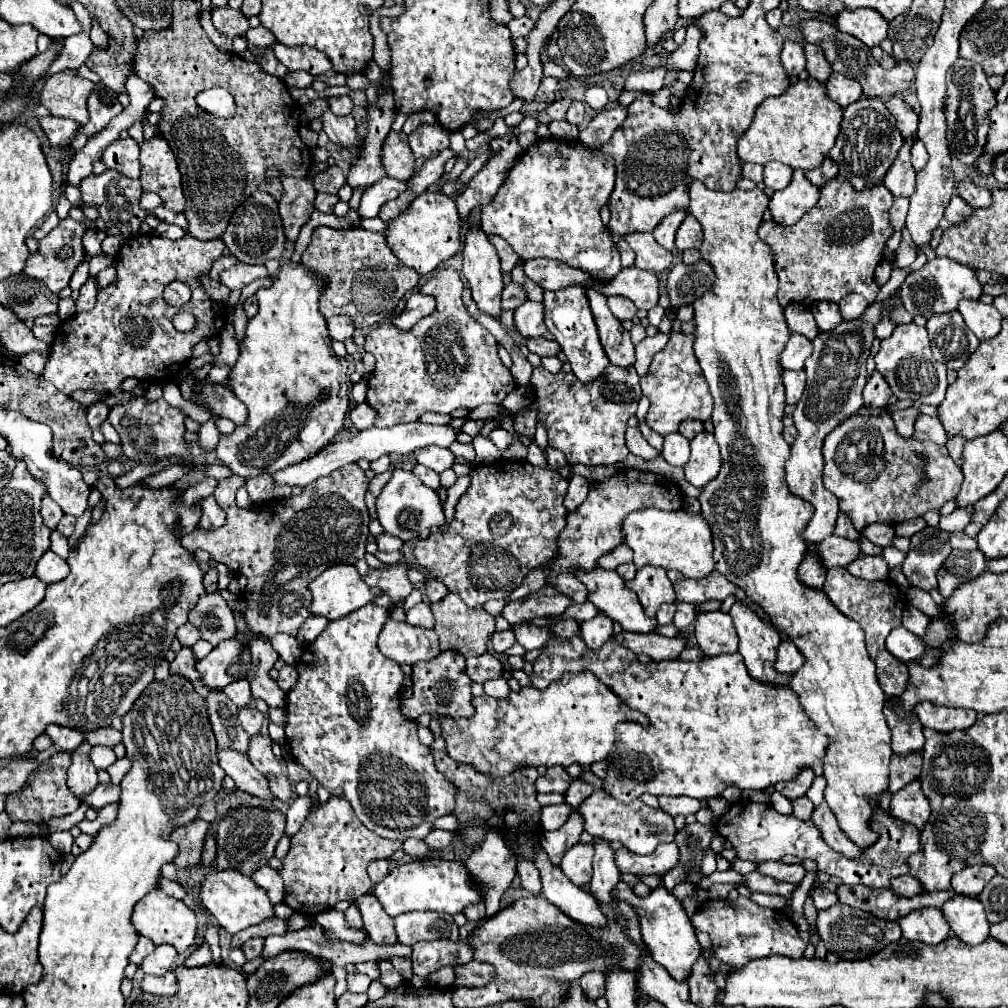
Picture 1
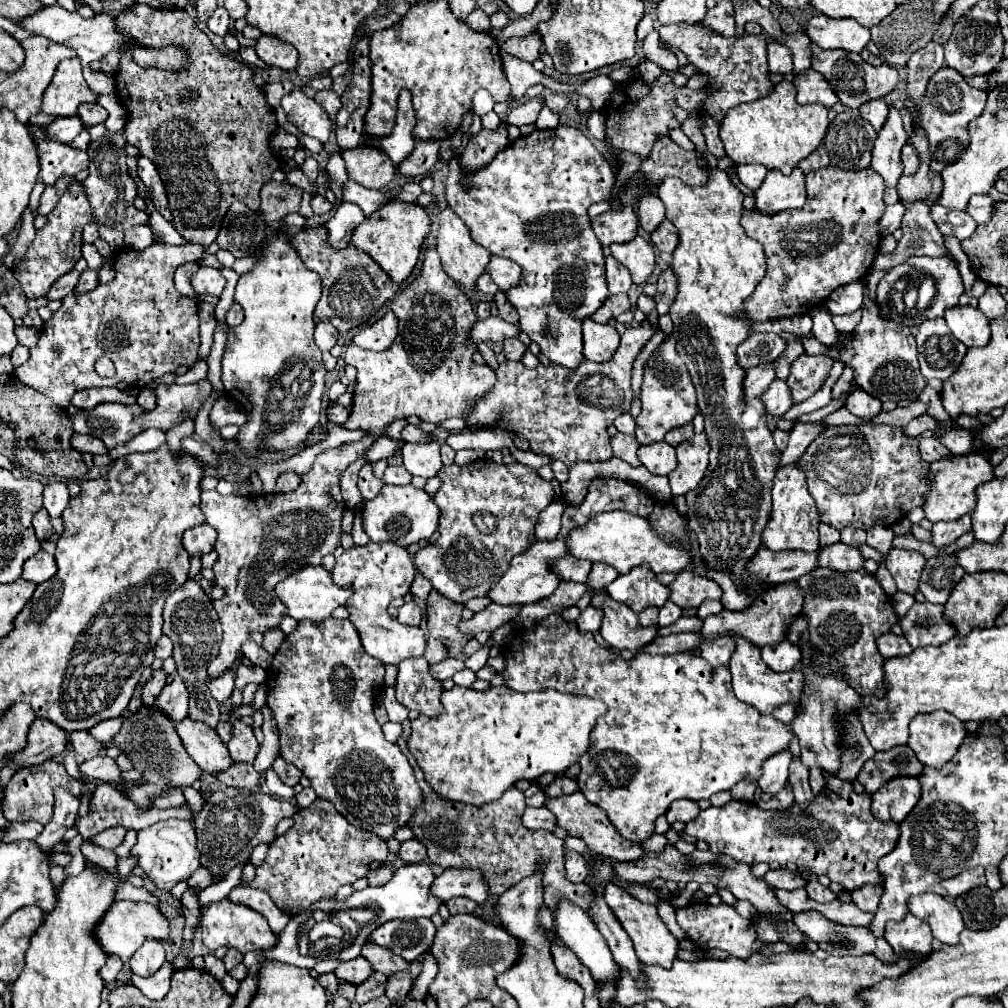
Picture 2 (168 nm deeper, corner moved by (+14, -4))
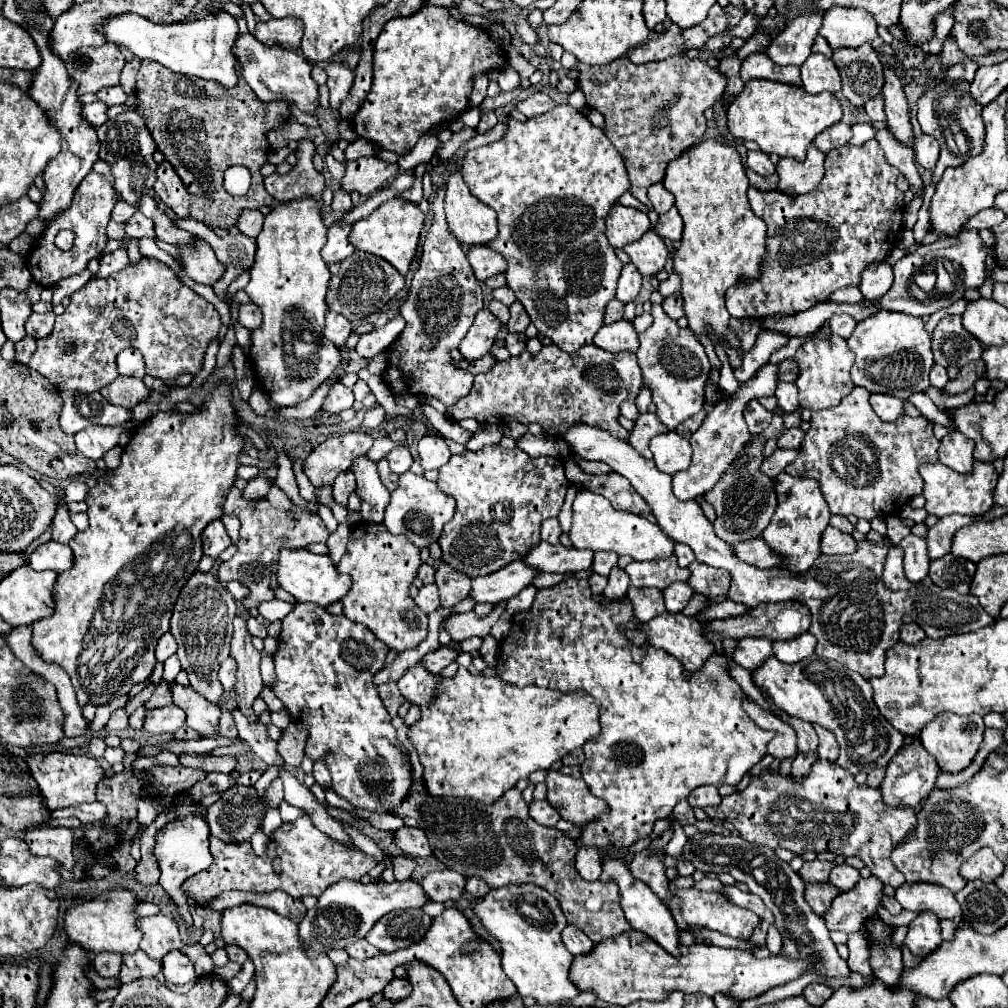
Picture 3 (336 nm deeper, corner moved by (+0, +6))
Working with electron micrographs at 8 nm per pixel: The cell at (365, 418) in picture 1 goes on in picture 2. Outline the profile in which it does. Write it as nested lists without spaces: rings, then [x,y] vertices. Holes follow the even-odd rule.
[[[338,403],[328,405],[326,415],[328,415],[328,419],[332,419],[332,421],[338,423],[338,425],[342,425],[342,423],[348,419],[348,411],[346,411],[346,407],[342,407],[342,405],[338,405]]]

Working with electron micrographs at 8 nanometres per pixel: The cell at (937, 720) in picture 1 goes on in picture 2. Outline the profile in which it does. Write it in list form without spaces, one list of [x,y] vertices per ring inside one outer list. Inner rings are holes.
[[[946,711],[916,715],[910,723],[908,747],[916,753],[922,765],[942,769],[960,749],[966,737],[966,727],[960,719]]]

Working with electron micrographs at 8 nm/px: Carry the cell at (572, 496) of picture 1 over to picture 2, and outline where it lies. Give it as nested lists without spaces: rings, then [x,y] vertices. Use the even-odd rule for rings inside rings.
[[[554,501],[552,505],[548,505],[536,523],[536,539],[538,541],[552,541],[556,539],[558,531],[560,531],[560,517],[564,511],[564,501]]]

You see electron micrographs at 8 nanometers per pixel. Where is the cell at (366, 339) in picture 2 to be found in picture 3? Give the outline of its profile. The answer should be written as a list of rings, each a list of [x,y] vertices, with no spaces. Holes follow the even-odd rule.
[[[400,315],[392,317],[384,327],[380,329],[374,329],[370,333],[364,333],[360,335],[360,341],[356,345],[356,353],[364,359],[368,357],[374,357],[376,353],[388,349],[388,345],[404,331],[404,319]]]

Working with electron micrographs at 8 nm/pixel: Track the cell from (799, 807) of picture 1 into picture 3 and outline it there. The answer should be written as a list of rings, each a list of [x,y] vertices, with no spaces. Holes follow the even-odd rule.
[[[798,753],[796,759],[792,761],[792,779],[794,781],[804,781],[816,759],[818,759],[816,753]]]

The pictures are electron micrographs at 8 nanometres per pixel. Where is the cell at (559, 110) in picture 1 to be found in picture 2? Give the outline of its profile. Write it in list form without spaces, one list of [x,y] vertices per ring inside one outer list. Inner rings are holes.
[[[528,99],[516,107],[512,107],[504,121],[510,123],[510,125],[516,125],[516,127],[522,127],[522,125],[532,125],[536,123],[538,113],[542,109],[542,99]]]

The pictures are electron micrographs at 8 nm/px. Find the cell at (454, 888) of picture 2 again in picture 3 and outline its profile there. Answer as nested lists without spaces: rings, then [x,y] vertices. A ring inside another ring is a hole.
[[[444,869],[444,871],[434,871],[428,873],[422,879],[422,887],[426,889],[426,895],[430,897],[430,901],[448,901],[448,899],[458,899],[464,891],[466,885],[466,877],[460,873],[454,873],[452,869]]]

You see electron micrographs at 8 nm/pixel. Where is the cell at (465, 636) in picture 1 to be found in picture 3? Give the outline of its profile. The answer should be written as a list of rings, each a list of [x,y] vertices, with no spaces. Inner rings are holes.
[[[440,563],[436,569],[436,585],[440,591],[442,607],[454,607],[470,595],[472,579],[464,577],[464,573],[454,573],[454,569]]]

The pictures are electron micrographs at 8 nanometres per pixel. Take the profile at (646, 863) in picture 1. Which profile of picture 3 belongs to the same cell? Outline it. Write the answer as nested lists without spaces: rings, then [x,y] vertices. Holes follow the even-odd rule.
[[[708,835],[700,841],[688,841],[684,845],[682,859],[692,863],[696,869],[710,873],[730,873],[736,881],[746,883],[750,893],[762,897],[766,907],[774,913],[774,925],[782,933],[784,947],[780,953],[786,953],[788,957],[808,957],[810,953],[822,953],[826,957],[826,965],[818,969],[826,977],[846,977],[850,973],[846,961],[838,955],[836,945],[828,937],[828,929],[822,917],[818,917],[812,907],[806,903],[804,893],[806,885],[800,879],[800,875],[782,859],[776,857],[776,853],[764,845],[754,845],[744,841],[740,835]],[[758,873],[762,873],[762,881],[758,881]]]

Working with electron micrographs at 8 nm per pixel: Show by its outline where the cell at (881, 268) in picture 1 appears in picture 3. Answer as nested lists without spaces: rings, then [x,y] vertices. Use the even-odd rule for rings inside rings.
[[[878,311],[860,321],[848,339],[850,351],[856,355],[852,367],[852,381],[872,393],[886,393],[908,399],[916,391],[926,391],[930,385],[928,373],[934,365],[930,337],[920,317],[910,317],[894,311]]]

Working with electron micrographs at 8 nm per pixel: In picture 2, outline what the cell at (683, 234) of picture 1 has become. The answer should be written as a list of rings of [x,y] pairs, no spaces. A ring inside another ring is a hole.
[[[664,219],[660,223],[660,227],[656,227],[656,231],[650,235],[650,241],[652,241],[652,245],[658,251],[672,253],[674,247],[678,245],[678,231],[676,231],[676,227],[668,219]]]

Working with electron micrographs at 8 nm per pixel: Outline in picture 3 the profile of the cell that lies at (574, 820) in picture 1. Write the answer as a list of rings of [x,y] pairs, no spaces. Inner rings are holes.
[[[508,885],[490,889],[476,907],[476,915],[488,933],[500,943],[502,969],[516,985],[522,997],[532,997],[538,1005],[554,1005],[578,997],[582,991],[570,979],[574,955],[560,939],[562,929],[568,925],[566,917],[554,897],[536,885]]]

